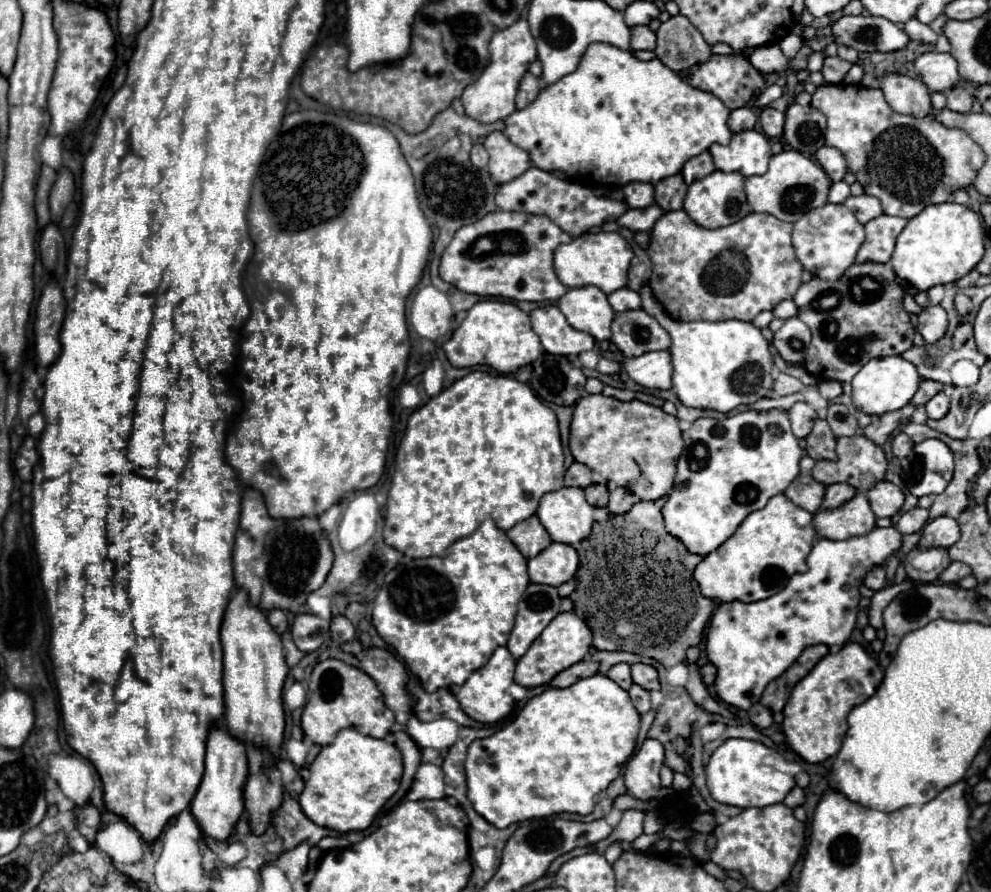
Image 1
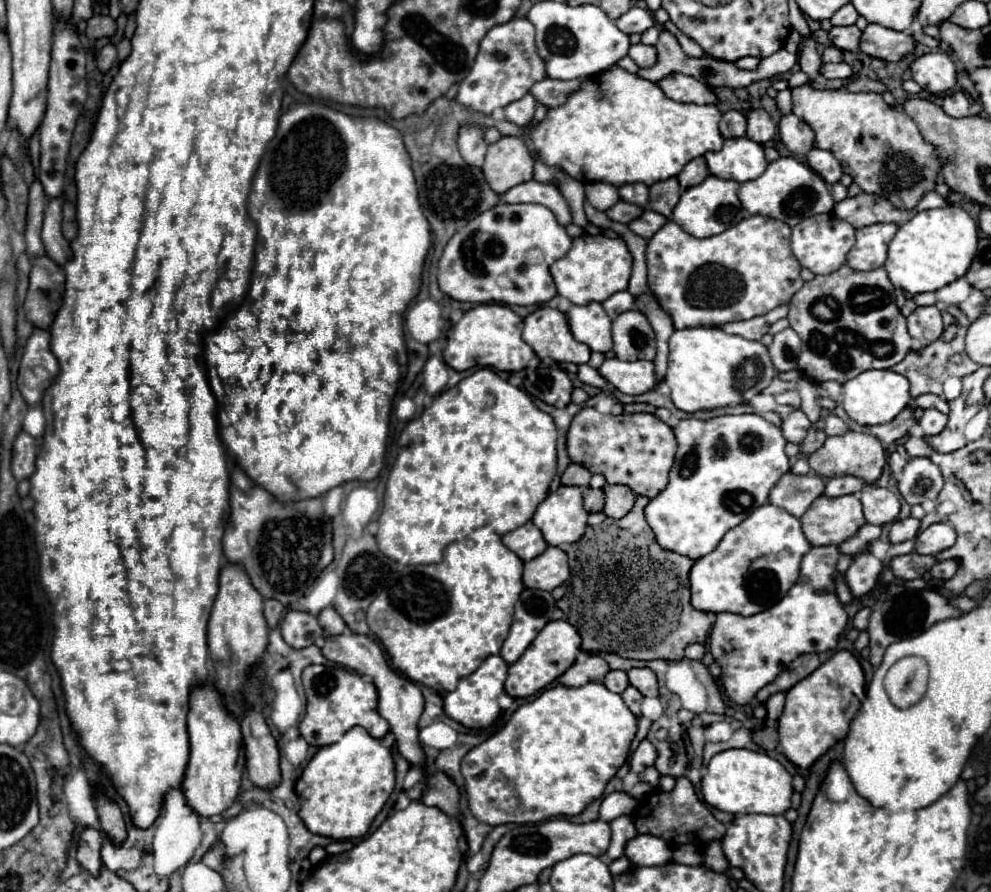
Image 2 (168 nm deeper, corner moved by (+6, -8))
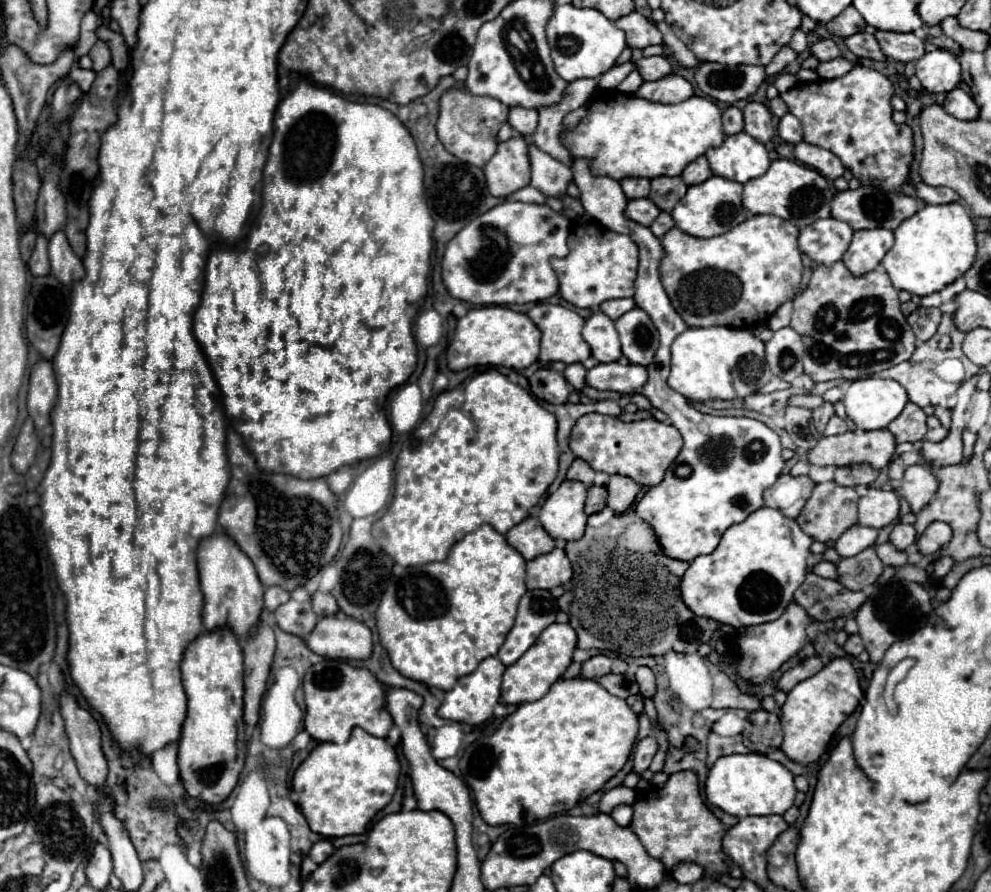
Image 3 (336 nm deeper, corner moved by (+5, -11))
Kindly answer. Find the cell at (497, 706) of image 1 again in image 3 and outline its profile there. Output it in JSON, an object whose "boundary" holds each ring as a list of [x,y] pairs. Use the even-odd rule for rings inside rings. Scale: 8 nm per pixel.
{"boundary":[[[486,657],[478,669],[470,675],[464,675],[458,679],[456,687],[450,689],[444,697],[444,703],[438,709],[438,715],[450,721],[462,721],[468,725],[482,725],[492,717],[494,705],[500,701],[500,685],[502,685],[502,675],[506,667],[498,657]]]}

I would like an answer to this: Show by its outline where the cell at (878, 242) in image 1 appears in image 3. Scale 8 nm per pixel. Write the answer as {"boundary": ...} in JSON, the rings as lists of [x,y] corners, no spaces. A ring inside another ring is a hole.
{"boundary":[[[870,229],[854,231],[854,239],[844,253],[842,261],[854,275],[864,275],[874,271],[888,249],[894,245],[894,233],[890,229]]]}

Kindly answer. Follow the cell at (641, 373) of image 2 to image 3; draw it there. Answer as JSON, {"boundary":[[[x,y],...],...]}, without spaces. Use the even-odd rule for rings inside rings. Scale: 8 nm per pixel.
{"boundary":[[[600,363],[588,371],[586,383],[594,389],[610,389],[618,393],[636,393],[648,381],[648,371],[642,365],[622,365],[622,363]]]}

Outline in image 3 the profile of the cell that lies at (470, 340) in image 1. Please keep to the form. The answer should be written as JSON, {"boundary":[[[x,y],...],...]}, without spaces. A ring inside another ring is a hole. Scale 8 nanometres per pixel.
{"boundary":[[[478,307],[470,309],[456,325],[452,343],[448,345],[448,367],[452,371],[462,371],[472,365],[502,365],[508,369],[522,371],[538,359],[540,349],[540,331],[536,325],[522,313],[516,313],[508,307]]]}

